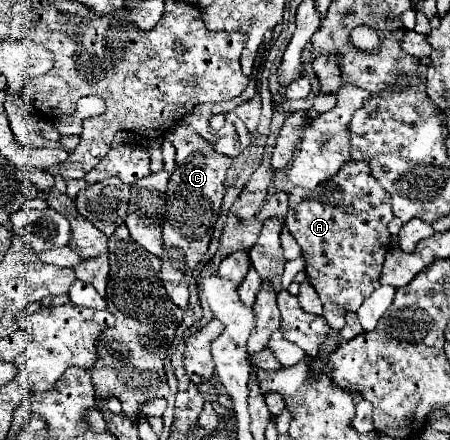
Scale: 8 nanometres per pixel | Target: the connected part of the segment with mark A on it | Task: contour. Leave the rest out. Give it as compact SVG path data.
M348 160L338 174L322 182L316 190L294 188L288 198L286 228L304 252L308 282L324 304L334 302L344 310L356 312L380 286L384 254L390 248L390 194L372 176L368 162Z

